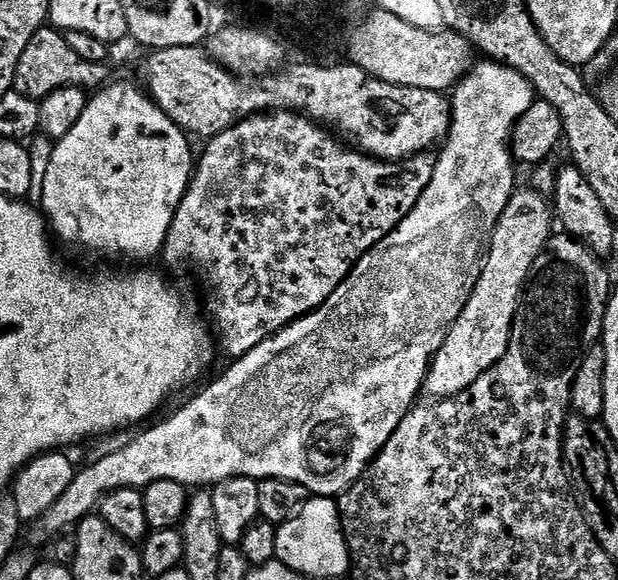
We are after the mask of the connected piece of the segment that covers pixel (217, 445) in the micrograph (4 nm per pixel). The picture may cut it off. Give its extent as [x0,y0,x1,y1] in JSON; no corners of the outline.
[34,61,534,538]

